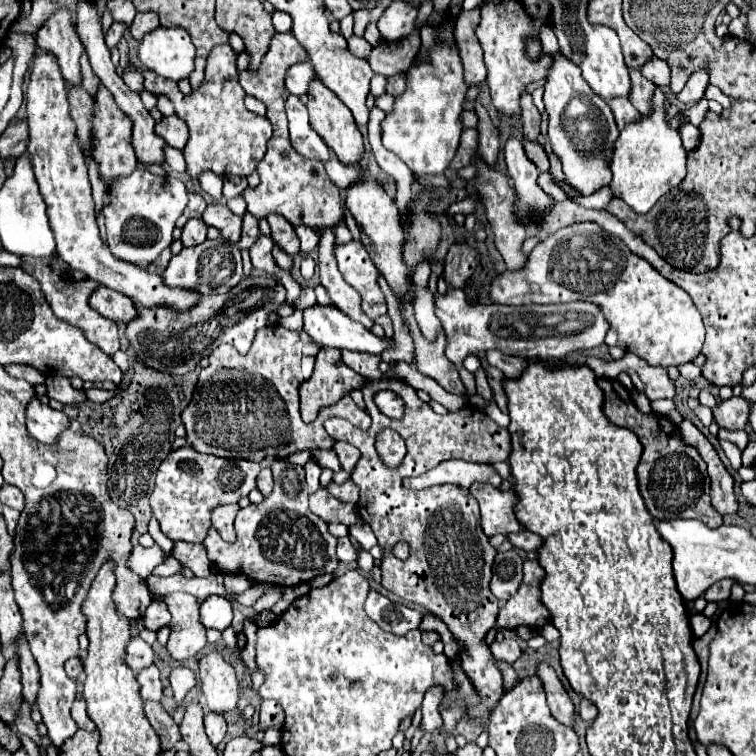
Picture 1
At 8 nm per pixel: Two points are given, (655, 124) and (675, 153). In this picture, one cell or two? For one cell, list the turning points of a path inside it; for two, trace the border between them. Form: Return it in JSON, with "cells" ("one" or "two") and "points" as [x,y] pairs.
{"cells":"one","points":[[662,138]]}

